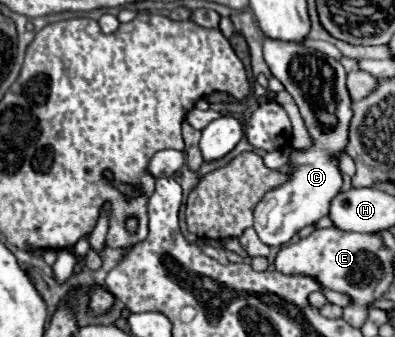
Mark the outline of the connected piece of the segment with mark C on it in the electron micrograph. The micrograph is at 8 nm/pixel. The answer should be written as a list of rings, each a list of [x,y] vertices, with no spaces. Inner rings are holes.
[[[266,38],[264,40],[264,60],[268,64],[272,76],[276,76],[284,84],[288,94],[294,98],[294,102],[300,110],[300,116],[304,120],[304,126],[312,138],[312,146],[308,146],[304,150],[292,148],[290,160],[288,160],[292,170],[288,172],[288,180],[280,186],[268,190],[254,210],[254,230],[258,232],[260,240],[268,246],[282,246],[282,244],[290,242],[298,234],[300,228],[316,224],[322,216],[326,216],[332,198],[342,188],[342,172],[340,172],[338,158],[344,152],[344,148],[348,146],[348,124],[352,120],[352,98],[348,96],[348,88],[346,88],[344,66],[338,60],[334,60],[318,50],[312,50],[308,46],[298,46],[292,42],[278,42],[278,40]]]

